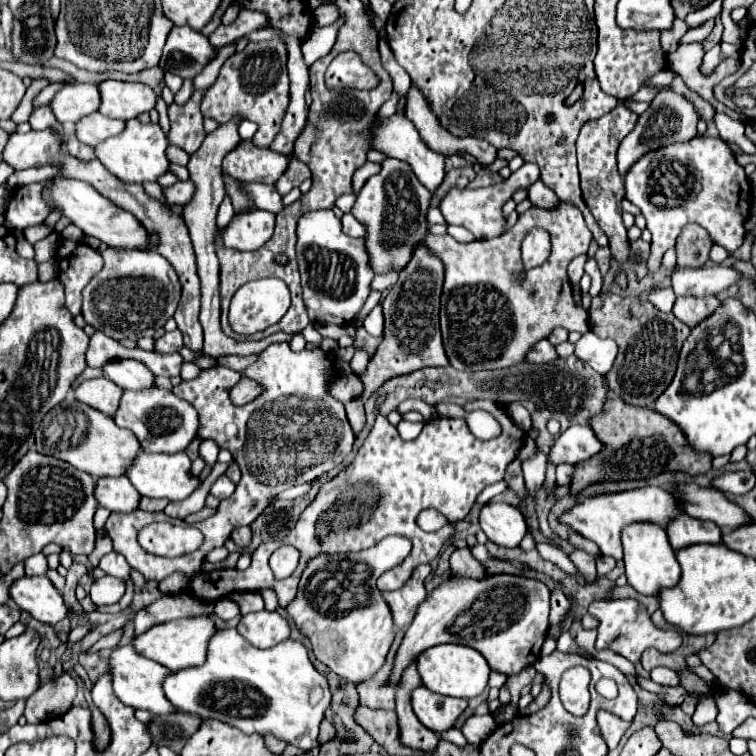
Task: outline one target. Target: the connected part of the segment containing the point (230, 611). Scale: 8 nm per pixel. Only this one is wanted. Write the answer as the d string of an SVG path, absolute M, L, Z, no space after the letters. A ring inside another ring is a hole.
M221 599L221 601L215 603L213 613L215 613L217 617L229 621L229 619L233 619L233 617L239 615L239 607L237 607L237 603L233 603L231 599Z

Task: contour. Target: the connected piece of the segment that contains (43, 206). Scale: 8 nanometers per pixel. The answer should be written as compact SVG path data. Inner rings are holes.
M49 181L31 183L13 191L9 207L5 209L5 227L27 229L47 219L47 215L53 211L53 207L43 197L43 189L47 183Z

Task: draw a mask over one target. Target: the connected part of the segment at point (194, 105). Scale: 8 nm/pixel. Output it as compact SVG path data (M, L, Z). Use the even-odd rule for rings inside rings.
M197 89L185 105L177 105L177 103L169 105L171 131L169 131L167 139L171 145L181 147L189 155L195 153L205 139L203 115L199 111L199 103L205 93L207 93L207 89Z

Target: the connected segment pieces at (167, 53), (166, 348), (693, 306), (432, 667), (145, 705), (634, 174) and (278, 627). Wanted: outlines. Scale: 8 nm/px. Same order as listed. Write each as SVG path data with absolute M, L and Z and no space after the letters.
M173 27L161 55L161 69L183 79L193 79L213 57L213 47L205 35L191 27Z
M179 329L165 333L161 339L157 339L157 351L161 353L175 353L183 347L183 335Z
M677 297L673 305L673 315L683 321L689 327L695 327L699 321L703 321L707 315L711 315L719 307L717 297L705 297L705 299L693 299L693 297Z
M437 645L423 651L417 657L417 671L421 675L423 685L429 691L449 697L463 697L463 699L477 697L487 687L489 673L491 673L485 657L465 645Z
M131 645L125 647L117 647L111 651L109 657L109 673L111 673L111 683L113 683L113 693L117 693L117 699L133 709L147 709L153 715L165 715L173 711L173 705L167 701L167 697L163 695L161 683L163 679L171 673L169 669L161 667L155 661L149 661L145 657L141 657Z
M697 135L689 143L649 151L633 163L625 175L625 199L641 209L653 235L647 267L655 271L663 253L675 245L677 235L691 221L709 229L711 239L733 253L743 243L743 223L751 209L751 181L723 139Z
M255 611L249 615L243 615L237 631L259 649L273 647L289 637L289 623L287 619L277 611Z

